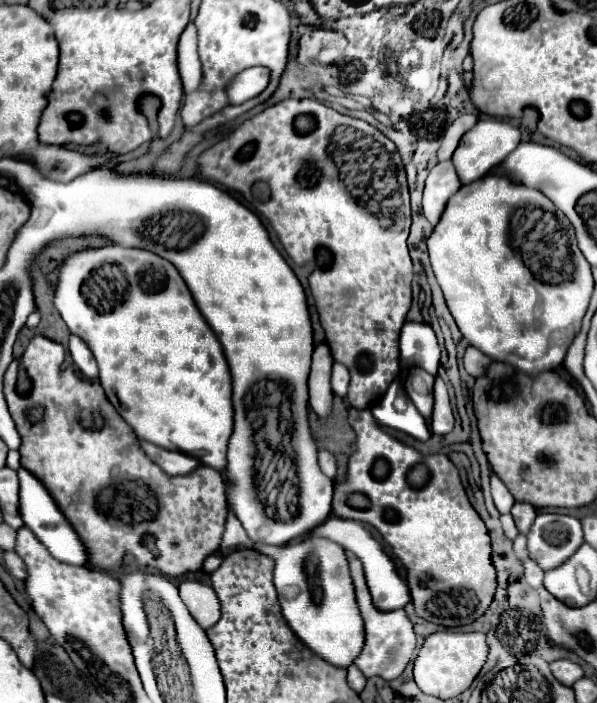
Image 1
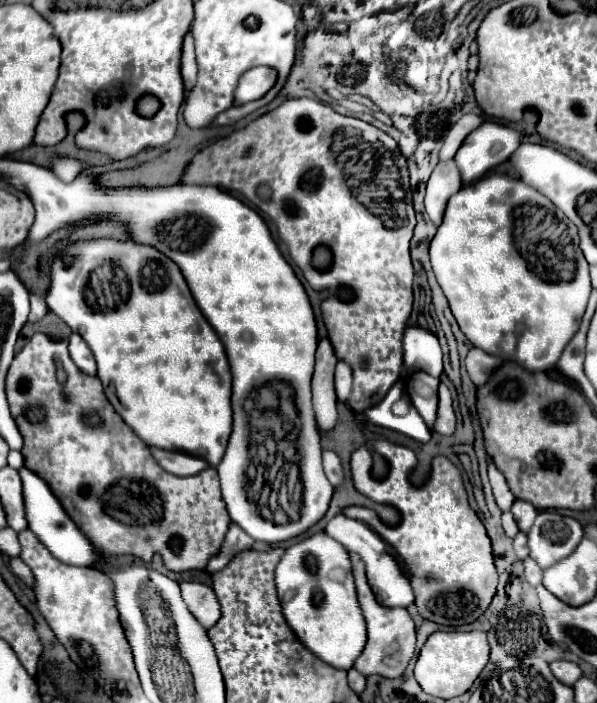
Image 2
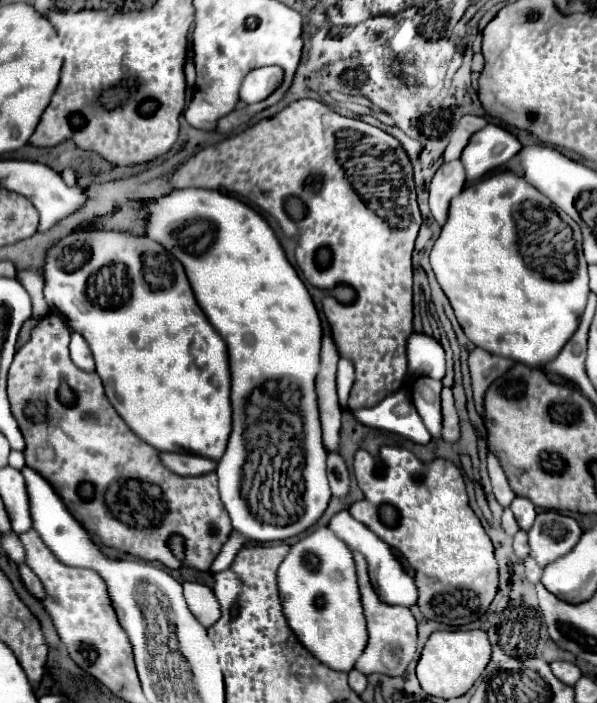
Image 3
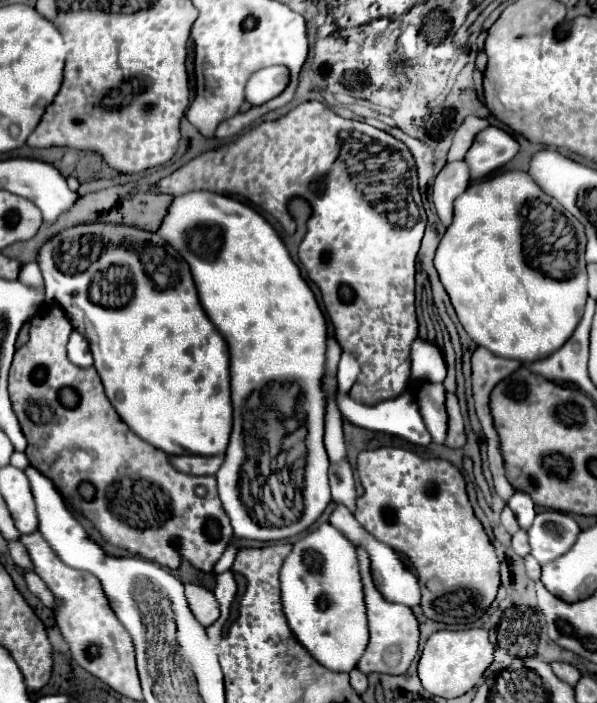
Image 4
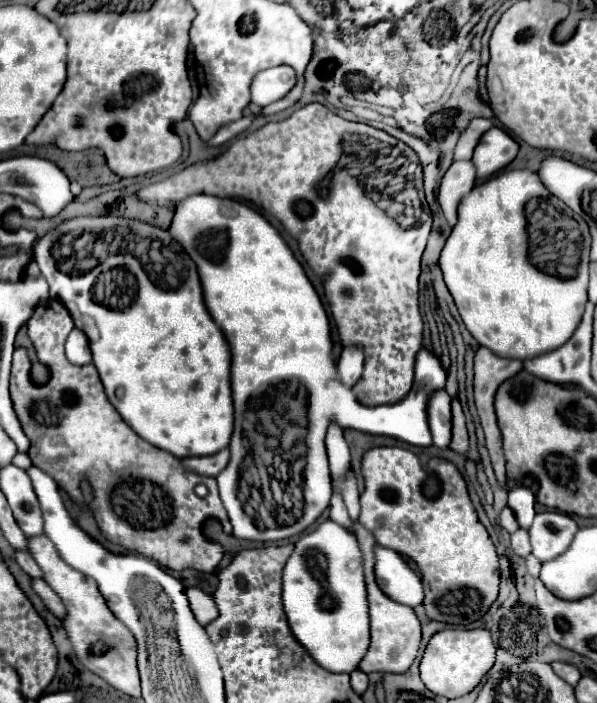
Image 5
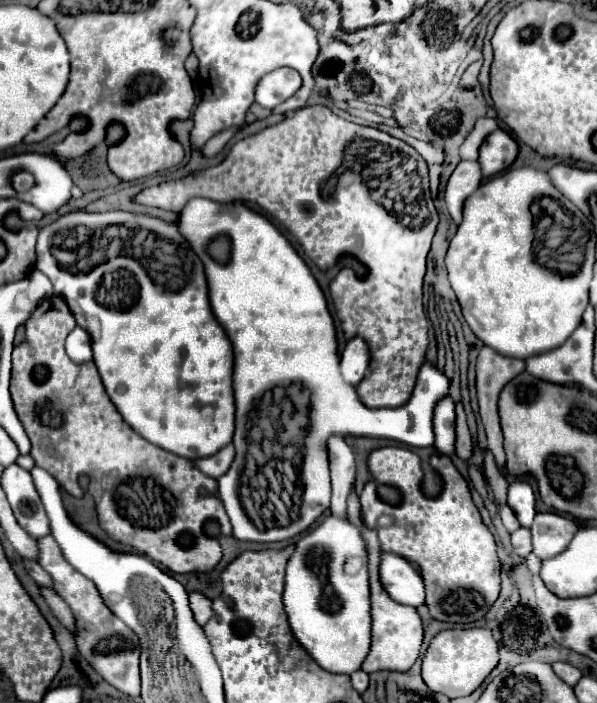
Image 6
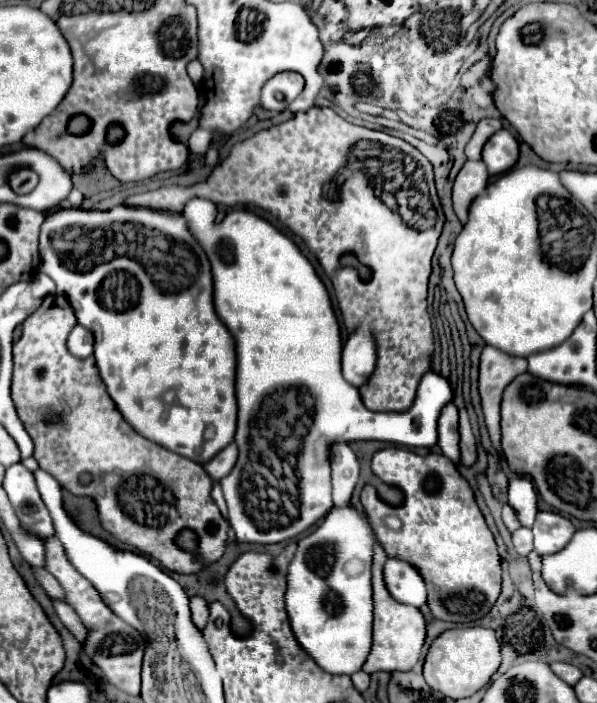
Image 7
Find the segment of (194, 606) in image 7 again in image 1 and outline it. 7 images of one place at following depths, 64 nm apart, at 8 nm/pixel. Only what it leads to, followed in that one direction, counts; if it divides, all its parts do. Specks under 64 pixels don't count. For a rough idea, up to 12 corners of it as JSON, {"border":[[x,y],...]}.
{"border":[[180,584],[180,598],[204,630],[220,620],[220,602],[210,586]]}

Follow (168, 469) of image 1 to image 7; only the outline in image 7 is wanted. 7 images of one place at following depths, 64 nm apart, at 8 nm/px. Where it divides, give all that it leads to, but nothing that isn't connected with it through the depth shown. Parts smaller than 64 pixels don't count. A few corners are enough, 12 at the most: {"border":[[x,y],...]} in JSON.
{"border":[[232,442],[204,470],[212,480],[220,480],[236,464],[238,448]]}

